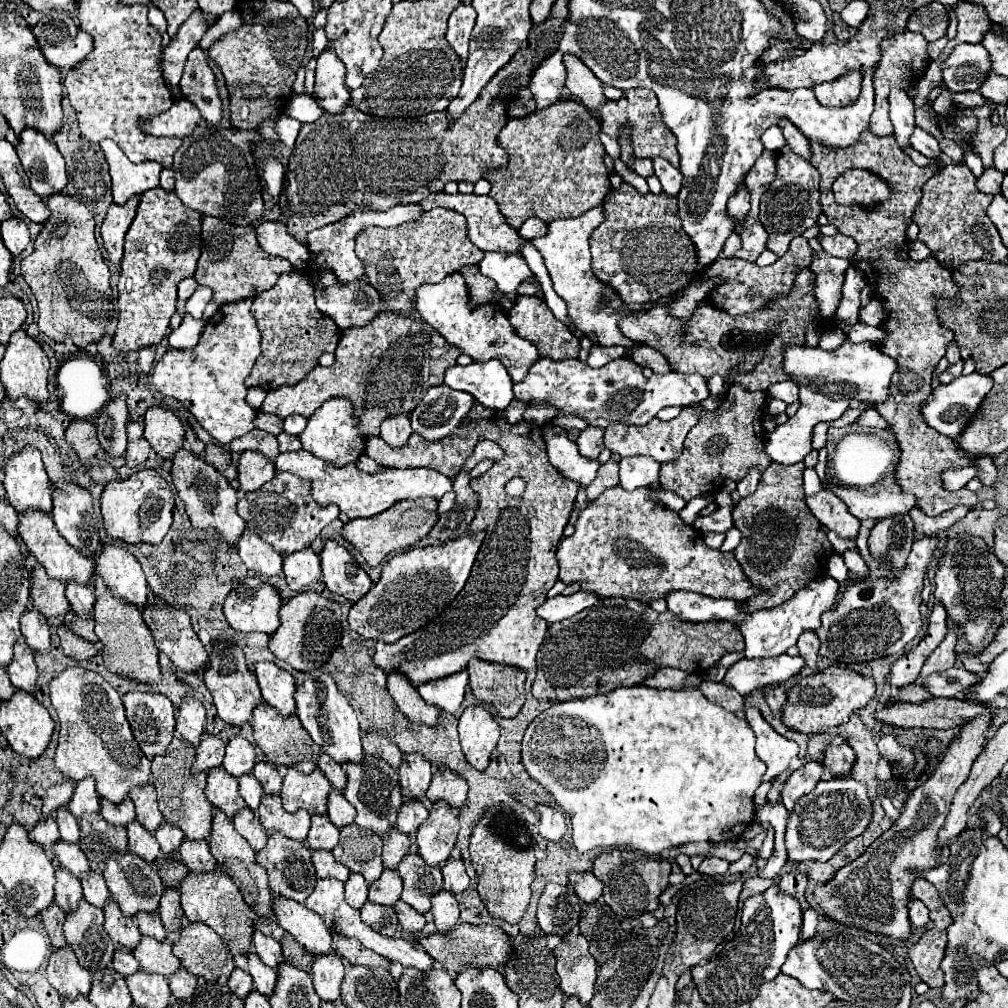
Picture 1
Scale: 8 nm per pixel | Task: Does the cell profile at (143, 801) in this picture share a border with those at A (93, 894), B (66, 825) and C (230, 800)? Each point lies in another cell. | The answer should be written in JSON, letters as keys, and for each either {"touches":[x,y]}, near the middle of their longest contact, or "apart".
{"A":"apart","B":"apart","C":"apart"}

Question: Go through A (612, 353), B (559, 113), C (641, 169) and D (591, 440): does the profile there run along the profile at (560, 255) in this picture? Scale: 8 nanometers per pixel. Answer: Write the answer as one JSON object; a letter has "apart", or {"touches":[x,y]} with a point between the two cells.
{"A":{"touches":[612,345]},"B":{"touches":[575,216]},"C":"apart","D":"apart"}

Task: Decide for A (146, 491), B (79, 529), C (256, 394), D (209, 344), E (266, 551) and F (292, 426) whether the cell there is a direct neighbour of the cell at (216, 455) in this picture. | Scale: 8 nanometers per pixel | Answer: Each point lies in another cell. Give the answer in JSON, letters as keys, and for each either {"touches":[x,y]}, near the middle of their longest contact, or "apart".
{"A":"apart","B":"apart","C":"apart","D":{"touches":[221,444]},"E":"apart","F":"apart"}

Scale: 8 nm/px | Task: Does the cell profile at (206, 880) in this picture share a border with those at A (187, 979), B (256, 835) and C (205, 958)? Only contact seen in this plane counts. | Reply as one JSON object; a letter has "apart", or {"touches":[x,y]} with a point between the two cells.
{"A":"apart","B":"apart","C":{"touches":[217,933]}}

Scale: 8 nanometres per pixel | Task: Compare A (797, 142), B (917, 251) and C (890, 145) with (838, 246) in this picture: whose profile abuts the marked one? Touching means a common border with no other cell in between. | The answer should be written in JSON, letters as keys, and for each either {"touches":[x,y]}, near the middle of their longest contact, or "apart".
{"A":"apart","B":"apart","C":{"touches":[851,239]}}

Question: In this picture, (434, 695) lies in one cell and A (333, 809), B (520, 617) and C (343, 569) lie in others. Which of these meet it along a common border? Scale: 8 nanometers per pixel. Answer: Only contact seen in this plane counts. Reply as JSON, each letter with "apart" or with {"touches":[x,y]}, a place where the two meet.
{"A":"apart","B":{"touches":[440,678]},"C":"apart"}

